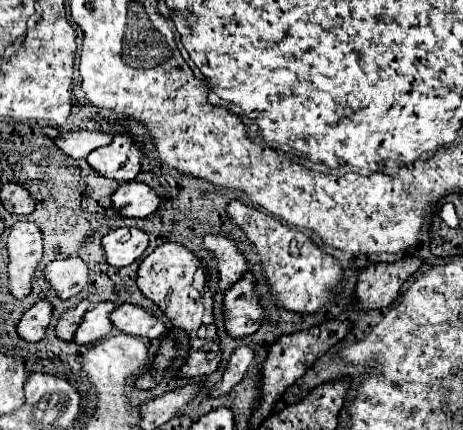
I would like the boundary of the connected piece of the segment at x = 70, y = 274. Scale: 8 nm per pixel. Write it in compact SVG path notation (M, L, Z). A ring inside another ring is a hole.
M79 256L53 260L45 268L45 278L49 280L57 296L61 300L67 300L79 294L89 284L89 268Z

